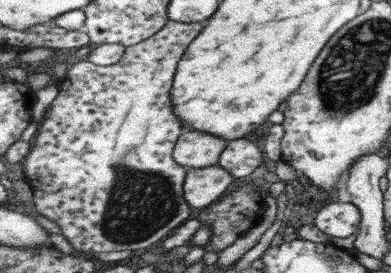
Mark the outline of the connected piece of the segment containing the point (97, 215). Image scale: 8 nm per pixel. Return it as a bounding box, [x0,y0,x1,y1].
[24,20,207,253]

